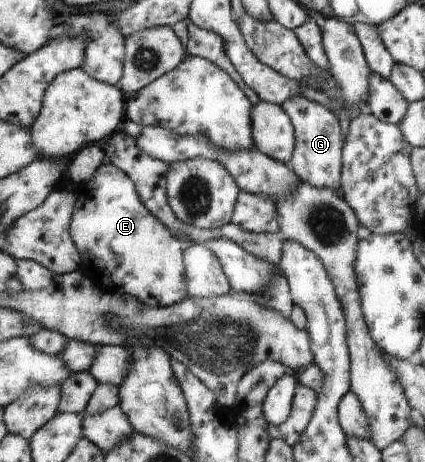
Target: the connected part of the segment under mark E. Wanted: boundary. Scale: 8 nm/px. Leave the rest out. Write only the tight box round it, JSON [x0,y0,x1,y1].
[70,162,188,307]

